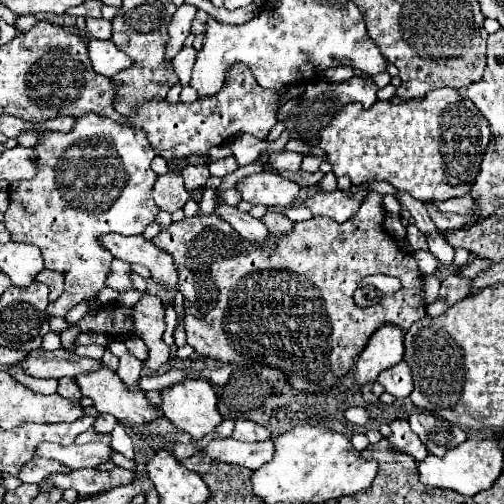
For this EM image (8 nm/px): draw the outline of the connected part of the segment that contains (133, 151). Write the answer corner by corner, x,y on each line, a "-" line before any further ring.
79,115
75,129
69,133
45,133
43,139
37,141
35,151
37,175
31,181
15,181
9,185
11,203
3,223
11,235
11,241
37,245
43,253
45,267
65,275
65,293
57,301
49,303
49,315
65,317
69,309
83,301
89,303
89,309
99,309
101,303
95,299
113,261
113,255
99,243
99,239
107,233
141,235
147,225
155,223
159,209
151,197
151,189
157,175
151,171
149,163
157,153
151,149
141,127
119,125
101,115

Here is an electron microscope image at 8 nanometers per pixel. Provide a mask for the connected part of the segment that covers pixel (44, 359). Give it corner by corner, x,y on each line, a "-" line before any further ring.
35,349
17,365
21,365
25,373
33,377
61,379
61,377
77,377
81,373
91,373
99,365
103,365
103,361
77,357
65,349
57,349
57,351

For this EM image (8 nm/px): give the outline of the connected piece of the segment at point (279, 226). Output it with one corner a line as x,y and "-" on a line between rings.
267,211
259,221
263,221
265,227
267,227
271,233
289,233
291,227
293,227
293,223
291,223
285,215
281,215
281,213
277,213
277,211

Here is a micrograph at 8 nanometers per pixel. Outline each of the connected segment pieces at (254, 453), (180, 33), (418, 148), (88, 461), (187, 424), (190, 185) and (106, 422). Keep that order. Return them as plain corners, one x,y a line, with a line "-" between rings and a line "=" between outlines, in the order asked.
233,437
211,441
205,449
205,455
213,459
221,459
225,463
235,463
247,469
259,469
263,463
271,461
275,455
273,439
261,443
241,443
=
181,5
171,23
169,23
169,41
167,41
167,61
171,63
173,57
183,49
183,41
191,33
191,21
195,17
197,9
193,5
=
443,87
433,89
421,99
403,101
393,97
389,101
377,101
373,107
363,109
355,103
343,107
327,129
321,131
319,147
327,151
327,161
333,165
333,173
347,175
353,185
365,185
369,181
387,181
395,189
405,189
419,201
447,201
469,193
473,179
479,173
485,147
491,139
491,129
483,113
461,91
=
43,443
37,451
37,457
47,457
47,459
57,459
65,463
71,469
81,469
81,467
97,467
101,463
111,461
111,455
115,451
105,445
105,443
87,443
87,445
55,445
55,443
=
185,379
181,383
175,383
171,387
165,387
161,391
161,409
165,413
165,417
181,431
189,433
193,439
201,439
205,433
213,431
223,419
217,411
217,395
211,387
209,381
205,379
=
187,165
183,169
183,179
185,179
187,191
203,187
209,177
211,177
211,173
207,171
207,165
=
99,415
93,427
95,427
97,433
111,433
113,427
115,427
115,423
117,423
117,419
113,415

